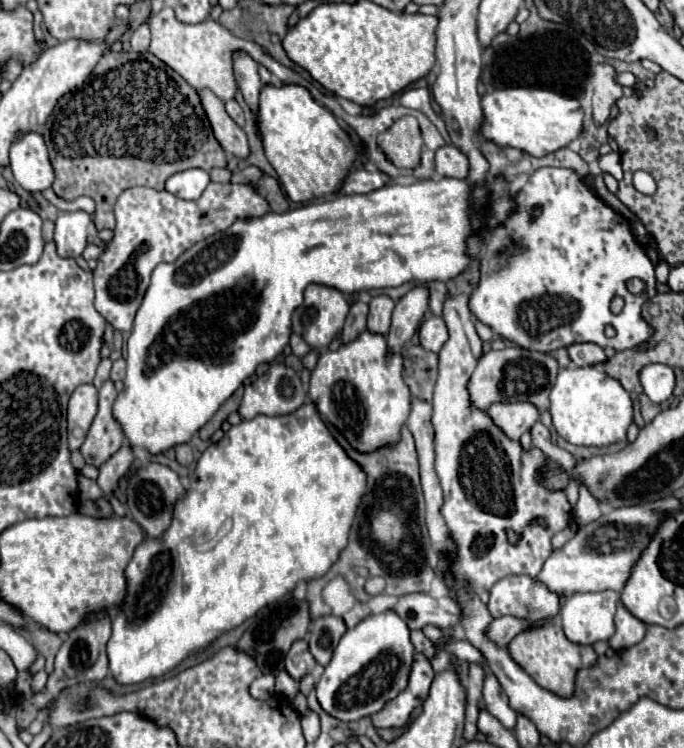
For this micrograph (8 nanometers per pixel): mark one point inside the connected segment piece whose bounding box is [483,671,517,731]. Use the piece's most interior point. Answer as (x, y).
(496, 703)

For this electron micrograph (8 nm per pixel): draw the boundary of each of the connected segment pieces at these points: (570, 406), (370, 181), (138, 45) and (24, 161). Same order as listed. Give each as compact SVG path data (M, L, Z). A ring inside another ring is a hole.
M591 365L563 369L557 375L549 399L553 427L565 441L585 447L607 447L627 439L627 429L633 423L633 401L623 385L599 367Z
M367 169L351 171L347 175L347 179L345 179L345 185L343 185L341 193L347 193L347 195L353 195L353 193L369 193L369 191L381 189L389 181L391 181L391 177L385 175L385 173L381 173L381 171L375 171L375 173L369 173Z
M141 23L141 25L133 31L133 35L131 35L131 49L133 49L133 51L147 51L149 39L151 39L151 35L149 35L149 25L147 25L147 23Z
M23 133L11 145L11 171L29 193L41 193L55 181L45 141L39 133Z

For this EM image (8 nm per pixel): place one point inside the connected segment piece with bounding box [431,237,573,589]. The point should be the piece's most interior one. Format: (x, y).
(488, 482)

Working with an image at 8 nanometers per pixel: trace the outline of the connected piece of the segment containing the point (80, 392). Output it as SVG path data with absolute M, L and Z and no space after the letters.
M91 383L79 385L67 405L67 431L69 431L69 449L75 451L83 445L89 425L97 413L97 389Z

